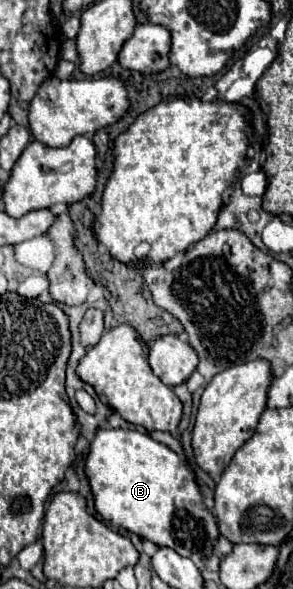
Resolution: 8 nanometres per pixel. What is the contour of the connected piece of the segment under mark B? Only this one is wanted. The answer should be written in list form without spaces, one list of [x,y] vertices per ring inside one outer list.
[[[99,428],[89,446],[85,474],[95,510],[113,528],[139,534],[157,546],[169,546],[187,558],[191,558],[191,552],[199,556],[213,552],[219,536],[217,522],[205,508],[189,466],[165,444],[137,430]]]

